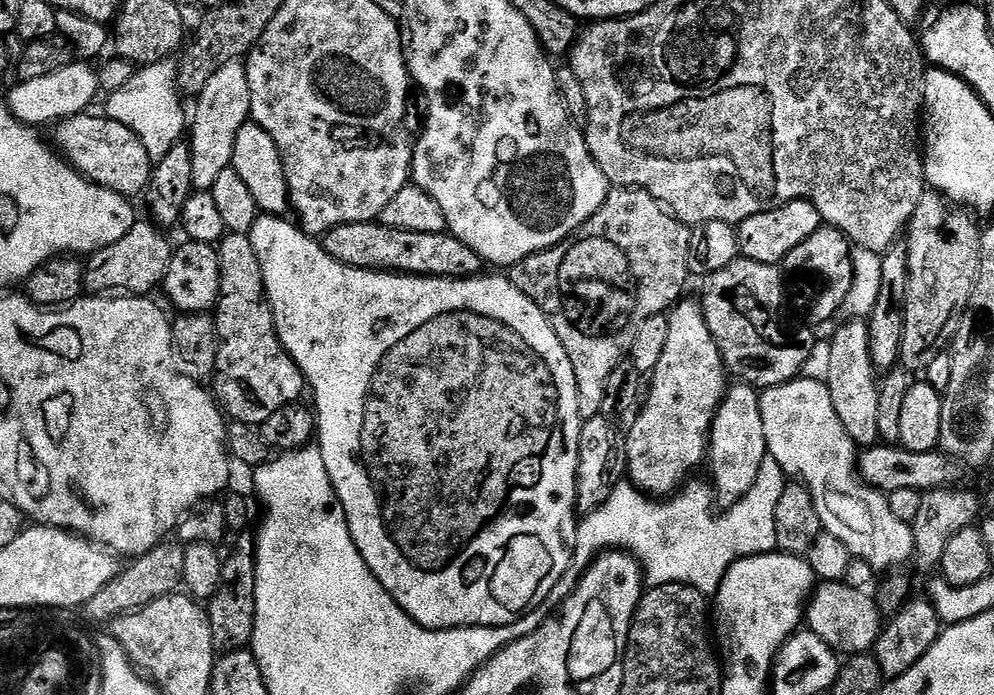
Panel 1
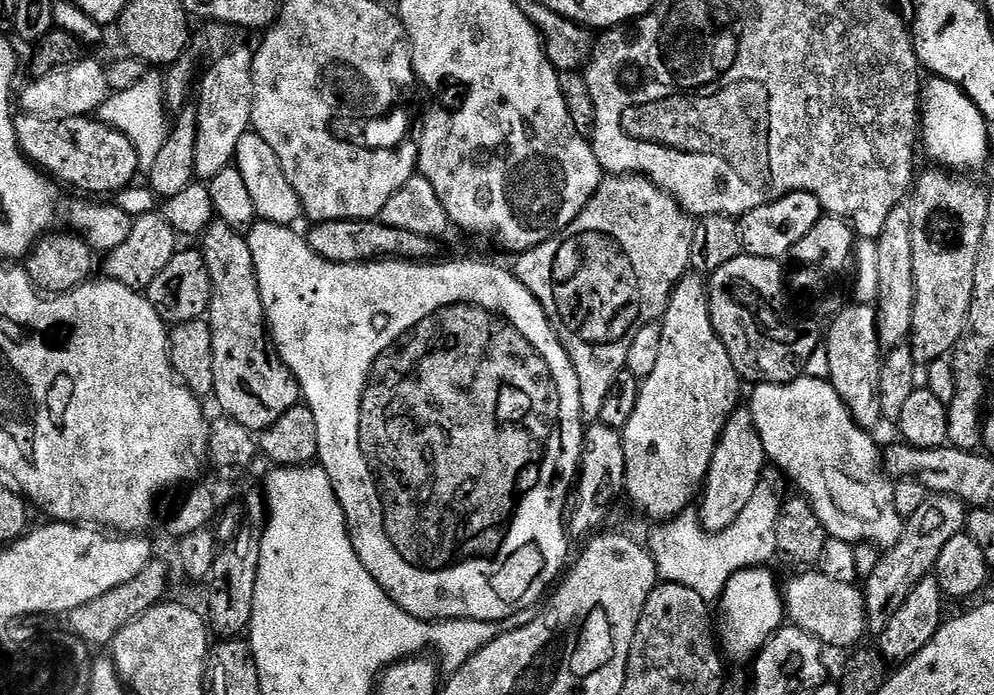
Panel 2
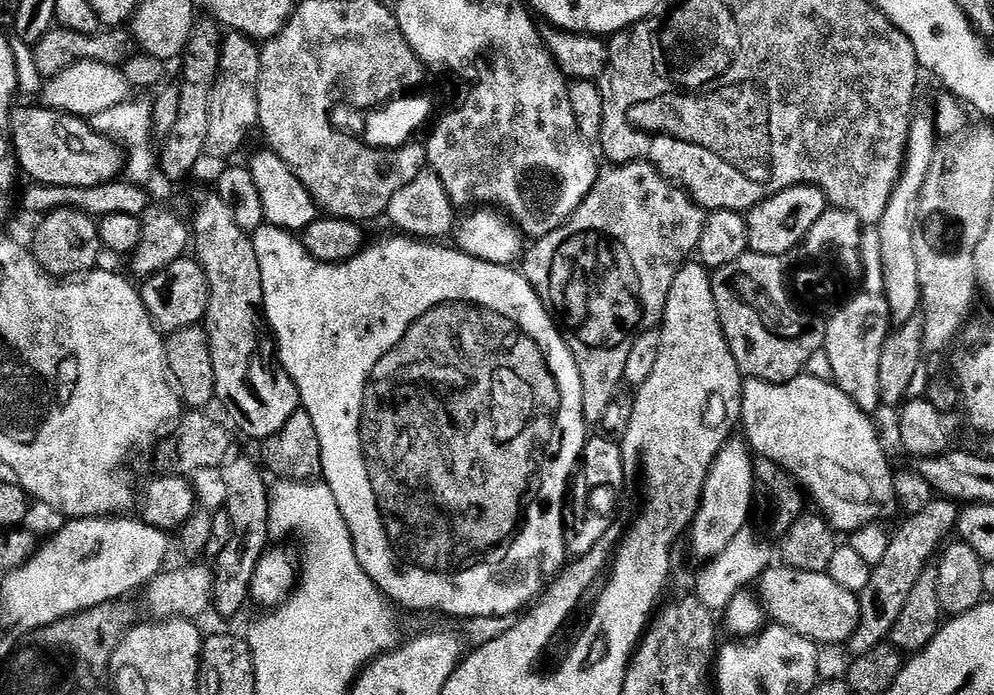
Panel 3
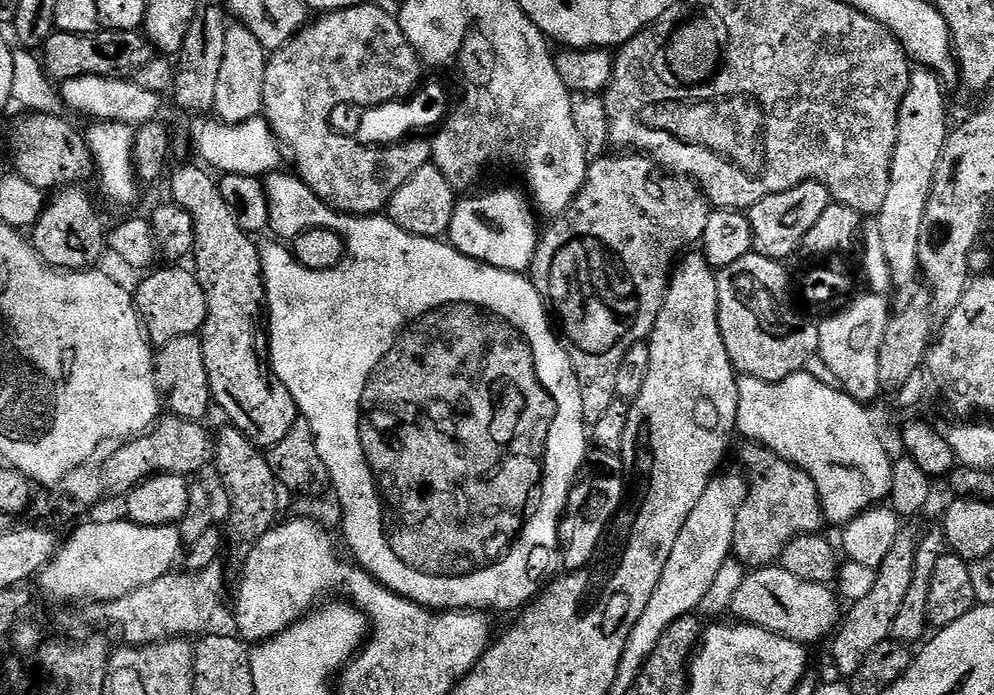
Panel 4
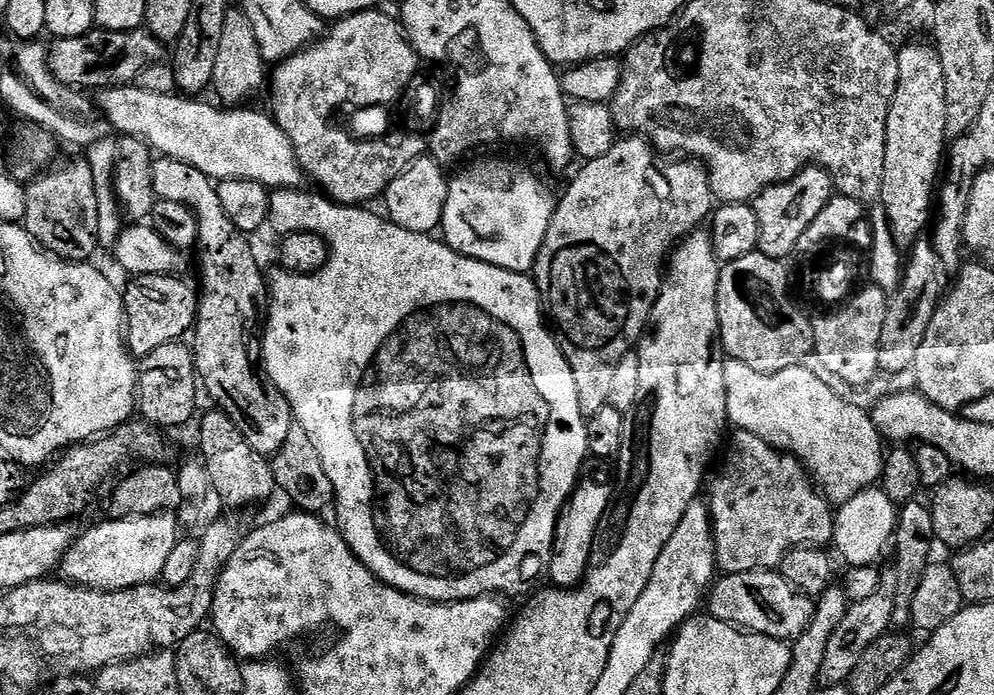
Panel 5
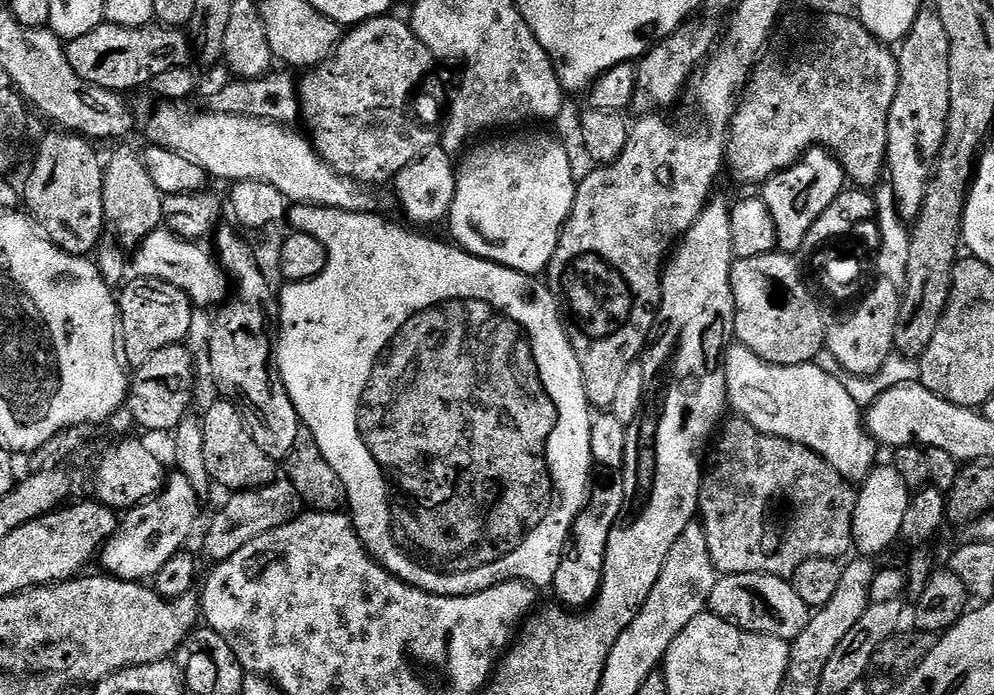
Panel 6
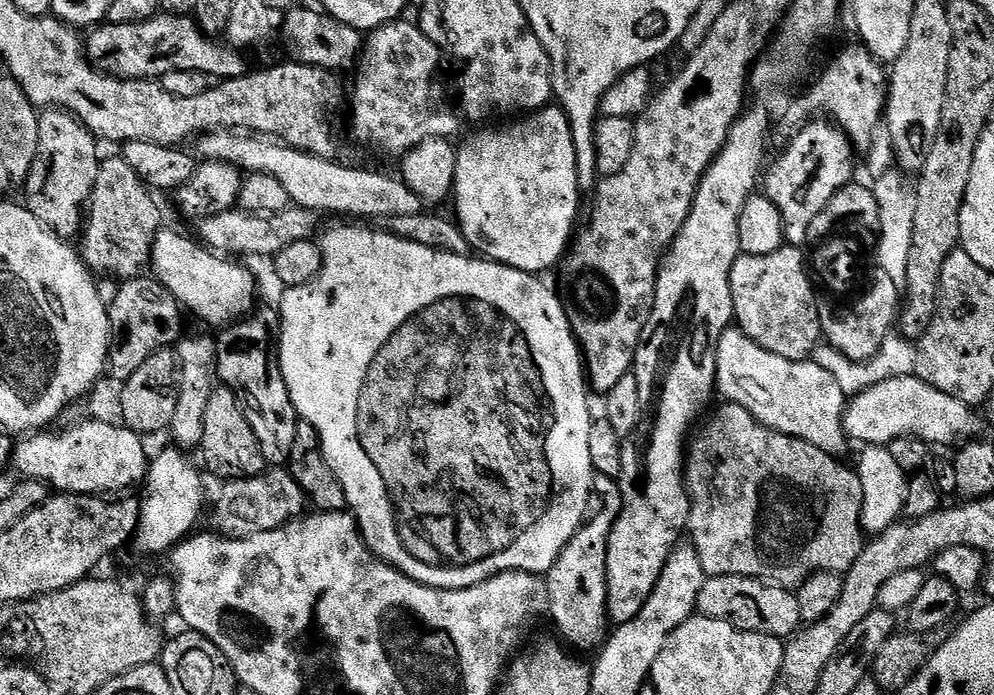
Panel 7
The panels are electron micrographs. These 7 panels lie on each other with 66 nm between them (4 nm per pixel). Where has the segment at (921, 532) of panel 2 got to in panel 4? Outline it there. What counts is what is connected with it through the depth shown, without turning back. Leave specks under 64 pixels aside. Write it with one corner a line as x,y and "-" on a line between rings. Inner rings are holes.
906,530
901,531
889,553
886,554
878,568
874,586
870,589
870,594
866,598
855,601
852,608
843,613
842,623
838,631
831,637
832,660
836,663
836,668
841,672
841,677
851,678
854,670
862,666
862,658
878,646
878,642
889,639
892,635
894,618
898,618
898,609
902,606
902,601
906,598
906,590
910,590
910,578
914,576
914,554
918,540
911,536

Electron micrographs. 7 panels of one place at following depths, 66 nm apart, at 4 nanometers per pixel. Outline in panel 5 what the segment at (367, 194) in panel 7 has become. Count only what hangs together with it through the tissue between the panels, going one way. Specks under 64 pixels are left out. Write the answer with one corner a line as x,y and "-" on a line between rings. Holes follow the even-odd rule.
138,86
105,88
99,96
99,111
117,133
145,140
160,156
198,166
198,170
213,182
256,180
269,190
275,190
299,188
300,179
306,176
296,145
269,113
267,116
264,112
251,112
248,106
232,106
227,110
215,108
212,104
203,104
200,98
153,94

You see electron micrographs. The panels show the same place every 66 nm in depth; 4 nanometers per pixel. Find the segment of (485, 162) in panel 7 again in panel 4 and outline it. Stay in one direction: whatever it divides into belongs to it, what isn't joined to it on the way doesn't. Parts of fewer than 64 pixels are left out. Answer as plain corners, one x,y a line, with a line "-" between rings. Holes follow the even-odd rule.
500,188
497,192
484,192
481,196
468,196
465,200
464,197
457,199
446,233
452,247
483,264
507,272
527,273
536,256
537,217
529,197
520,192
512,188

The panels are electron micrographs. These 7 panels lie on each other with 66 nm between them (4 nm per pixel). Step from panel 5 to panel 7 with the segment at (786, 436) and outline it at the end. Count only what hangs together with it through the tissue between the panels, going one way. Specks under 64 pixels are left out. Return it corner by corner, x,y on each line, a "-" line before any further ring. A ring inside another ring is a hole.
729,327
716,344
716,388
727,403
750,410
758,423
775,432
810,442
837,458
850,447
844,430
846,394
838,382
811,359
787,360
762,350
739,327

